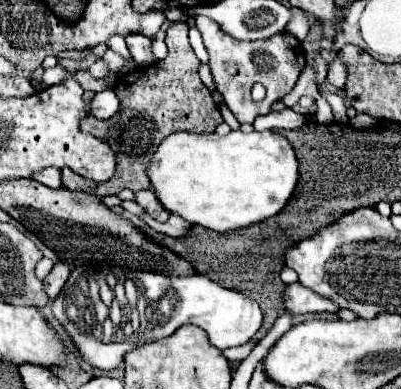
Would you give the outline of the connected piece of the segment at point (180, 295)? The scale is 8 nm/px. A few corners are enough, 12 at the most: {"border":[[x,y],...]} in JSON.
{"border":[[203,274],[125,278],[121,322],[55,318],[99,370],[183,324],[219,350],[247,344],[257,300]]}

